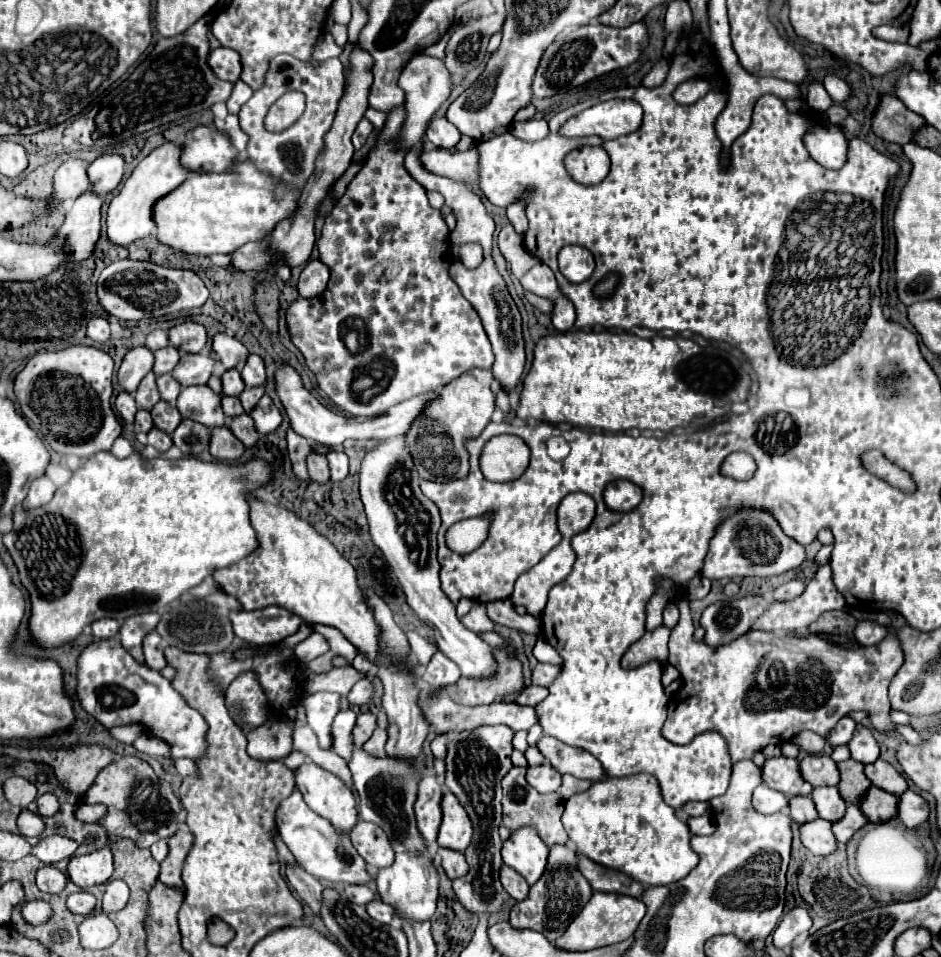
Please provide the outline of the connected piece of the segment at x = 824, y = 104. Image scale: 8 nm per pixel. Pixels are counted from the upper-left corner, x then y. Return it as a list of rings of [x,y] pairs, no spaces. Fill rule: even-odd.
[[[809,82],[807,84],[807,106],[813,112],[821,112],[823,114],[831,104],[833,104],[833,100],[829,98],[829,94],[823,88],[821,82]]]

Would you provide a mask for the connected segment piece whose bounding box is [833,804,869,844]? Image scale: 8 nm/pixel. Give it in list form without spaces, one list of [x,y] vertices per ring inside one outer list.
[[[849,804],[845,816],[843,816],[839,822],[833,824],[833,832],[835,832],[835,836],[837,836],[839,842],[847,844],[847,842],[853,838],[853,834],[855,834],[859,828],[863,828],[867,822],[869,822],[869,820],[867,820],[867,816],[861,812],[861,808],[859,808],[857,804]]]

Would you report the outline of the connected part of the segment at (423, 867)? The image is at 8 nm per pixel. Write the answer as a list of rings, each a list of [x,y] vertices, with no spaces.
[[[363,748],[353,752],[349,762],[349,770],[353,774],[353,784],[359,794],[359,812],[361,818],[373,822],[385,830],[391,838],[391,846],[395,850],[395,862],[389,868],[377,870],[377,894],[383,902],[397,908],[401,918],[411,920],[429,920],[435,912],[437,896],[439,896],[439,876],[433,866],[433,856],[429,854],[423,836],[417,830],[413,804],[417,800],[417,784],[421,780],[421,772],[425,770],[425,754],[411,762],[403,758],[375,758],[367,754]]]

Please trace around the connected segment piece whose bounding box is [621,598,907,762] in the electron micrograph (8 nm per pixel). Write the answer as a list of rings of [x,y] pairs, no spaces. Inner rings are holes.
[[[683,598],[677,602],[681,610],[681,618],[673,630],[661,626],[653,632],[645,632],[623,656],[623,668],[637,668],[641,664],[647,664],[650,660],[656,659],[666,663],[668,658],[669,641],[669,664],[673,664],[679,670],[682,686],[667,706],[667,720],[663,726],[663,736],[673,744],[687,744],[697,734],[715,730],[729,742],[729,754],[733,762],[737,760],[751,760],[757,752],[761,752],[769,744],[783,744],[791,740],[793,734],[801,730],[811,730],[819,736],[827,736],[851,710],[865,710],[869,714],[869,720],[873,728],[881,734],[895,734],[897,724],[889,718],[891,706],[887,698],[887,688],[891,678],[897,674],[901,664],[905,662],[905,654],[901,648],[901,642],[897,638],[897,630],[907,626],[907,620],[895,612],[895,610],[883,609],[877,612],[863,612],[850,609],[850,613],[857,619],[875,620],[881,625],[891,627],[890,634],[887,634],[879,644],[871,648],[851,648],[851,650],[839,650],[833,644],[811,636],[811,638],[795,638],[787,634],[785,638],[777,638],[771,632],[769,634],[745,634],[733,640],[727,646],[709,648],[703,644],[703,640],[697,641],[693,638],[693,622],[689,612],[689,602]]]

